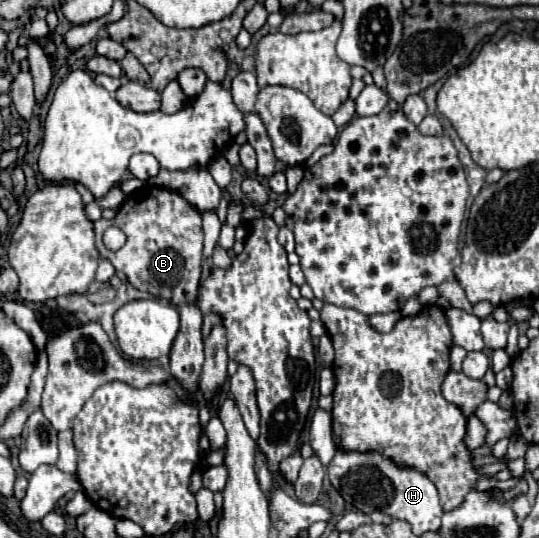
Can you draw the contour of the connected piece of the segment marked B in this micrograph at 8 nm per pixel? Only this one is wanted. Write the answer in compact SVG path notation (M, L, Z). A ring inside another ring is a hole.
M145 183L145 187L127 195L127 199L123 201L113 219L101 217L95 221L95 235L101 257L109 259L117 271L125 273L127 281L135 289L167 299L179 311L181 327L169 353L171 359L169 371L173 377L177 377L177 381L181 381L185 391L193 393L199 385L199 375L203 367L203 339L201 339L203 313L197 307L199 277L203 267L201 213L177 191ZM111 225L117 225L127 235L127 243L119 251L109 251L101 239L105 229Z

